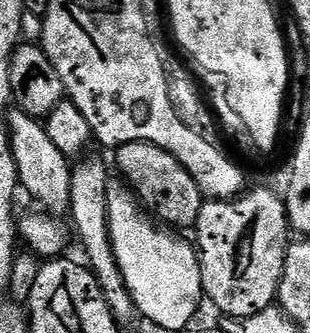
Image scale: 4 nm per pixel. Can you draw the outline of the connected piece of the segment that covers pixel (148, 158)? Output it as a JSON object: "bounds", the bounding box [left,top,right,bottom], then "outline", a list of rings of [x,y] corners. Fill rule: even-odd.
{"bounds":[115,141,203,228],"outline":[[[145,141],[125,143],[122,147],[116,148],[115,155],[117,167],[121,170],[120,178],[128,184],[132,194],[139,200],[140,206],[154,220],[162,219],[173,227],[196,228],[203,196],[193,175],[187,173],[187,169],[183,169],[180,161],[171,157],[171,153]]]}

